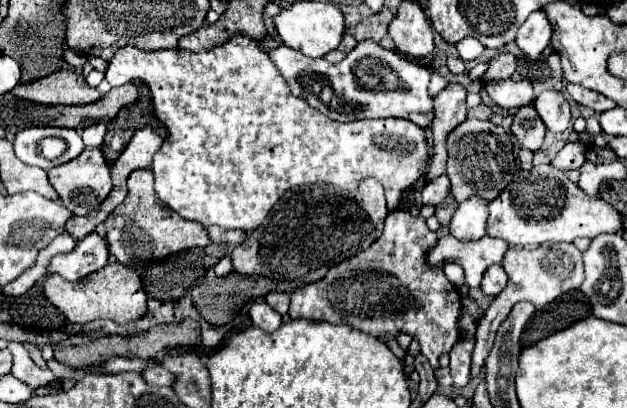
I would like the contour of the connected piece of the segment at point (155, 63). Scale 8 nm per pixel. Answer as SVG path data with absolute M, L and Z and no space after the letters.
M234 35L230 41L226 41L220 47L214 47L212 51L204 51L204 53L192 53L192 51L184 51L184 49L164 49L164 51L140 51L134 47L122 47L118 49L112 59L108 61L108 69L106 69L106 81L116 87L116 85L124 85L130 81L146 81L146 85L152 91L152 103L154 103L154 111L156 117L168 127L168 137L164 141L164 145L160 147L160 151L154 155L154 163L152 163L152 173L154 173L154 189L156 195L172 209L176 211L180 217L184 219L192 219L192 221L200 221L204 227L208 225L220 225L224 229L244 229L244 231L252 231L256 229L264 217L268 215L268 211L272 209L272 205L290 189L298 186L307 186L316 183L325 183L334 185L338 190L352 191L356 187L356 183L364 177L374 177L382 183L387 208L394 211L400 204L402 191L412 187L420 175L424 173L424 169L428 167L428 139L424 129L420 129L418 125L412 125L412 121L396 121L396 119L366 119L366 121L352 121L352 123L340 123L340 121L332 121L326 115L322 115L320 111L312 109L304 99L298 99L290 93L288 83L284 81L284 77L280 77L280 71L276 69L276 65L272 65L272 59L260 51L256 47L256 41L246 37L246 35Z

